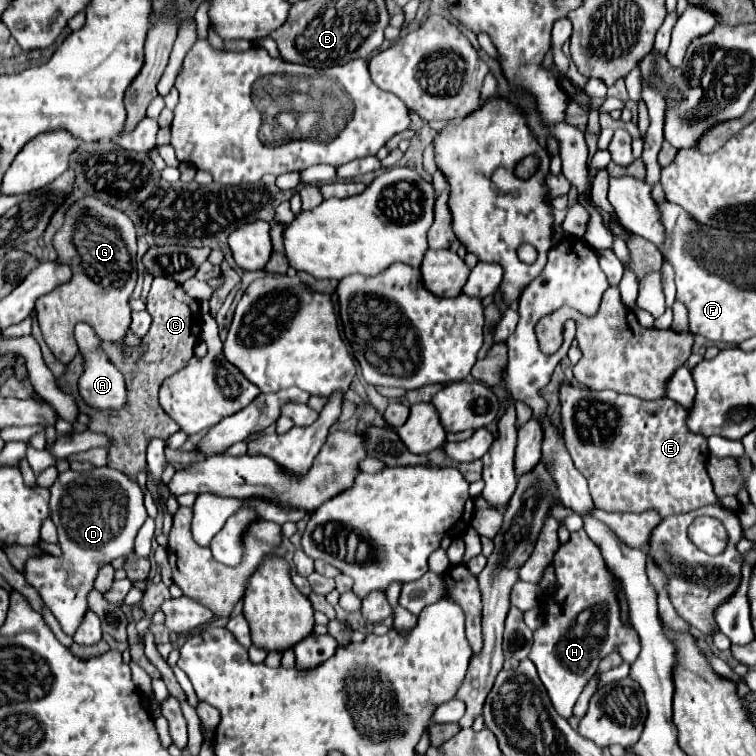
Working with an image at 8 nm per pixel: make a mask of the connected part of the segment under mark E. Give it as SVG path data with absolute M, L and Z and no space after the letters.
M561 386L561 418L563 418L563 436L565 436L565 444L567 450L571 452L571 458L577 466L577 470L587 478L589 482L589 490L593 496L593 502L597 508L607 510L607 512L647 512L647 510L655 510L659 512L661 518L669 518L673 514L685 514L691 510L697 510L701 506L707 504L721 504L723 508L737 512L739 510L739 502L737 498L717 498L713 488L711 488L711 478L707 474L707 458L709 458L709 446L707 446L707 438L699 436L699 434L691 434L685 426L685 418L687 418L687 408L683 408L681 404L677 404L675 400L669 398L657 398L657 400L641 400L637 396L629 396L629 394L617 394L613 390L589 390L589 388L577 388L577 386Z

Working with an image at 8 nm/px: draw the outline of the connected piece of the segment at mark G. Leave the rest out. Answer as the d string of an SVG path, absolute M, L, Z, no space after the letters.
M85 196L83 200L77 202L77 210L69 208L69 212L65 214L63 226L53 236L53 248L57 252L55 264L69 266L73 276L69 282L61 284L53 292L41 296L35 304L35 310L37 310L39 326L41 326L47 346L63 364L69 364L73 360L73 356L77 354L77 344L73 338L73 328L77 322L83 322L83 320L91 322L95 332L99 332L101 340L123 340L125 332L129 330L129 322L131 322L129 298L131 298L131 294L135 290L135 282L137 282L135 226L123 212L119 212L119 208L103 204L101 200L97 200L93 196Z

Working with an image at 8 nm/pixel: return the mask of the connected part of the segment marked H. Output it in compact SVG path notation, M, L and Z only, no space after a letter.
M585 530L571 534L571 540L565 546L561 546L561 552L555 554L553 566L555 566L555 576L557 576L557 588L555 588L555 592L551 592L545 598L545 606L543 606L545 608L545 620L533 632L535 644L533 644L533 650L529 654L529 660L537 666L539 678L543 682L557 714L563 718L571 718L573 704L577 702L585 684L593 678L597 664L605 656L609 656L611 652L619 652L623 662L631 664L635 660L635 656L639 654L639 638L637 638L635 630L625 628L621 624L617 596L615 596L613 586L611 586L611 574L605 568L605 562L603 562L603 556L601 556L597 544L587 536Z

